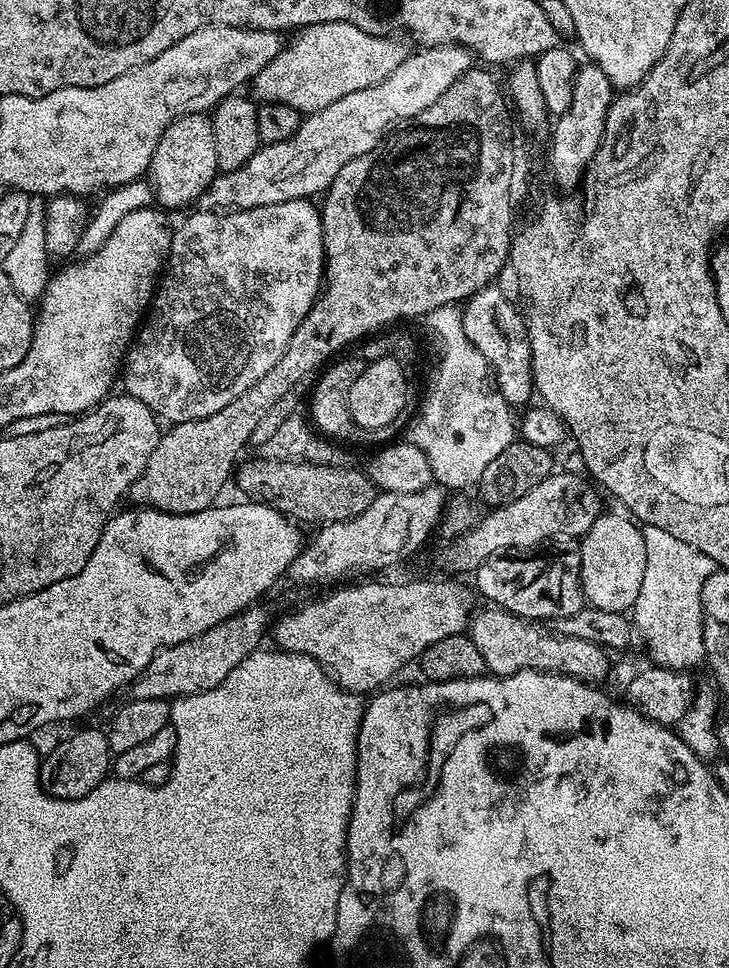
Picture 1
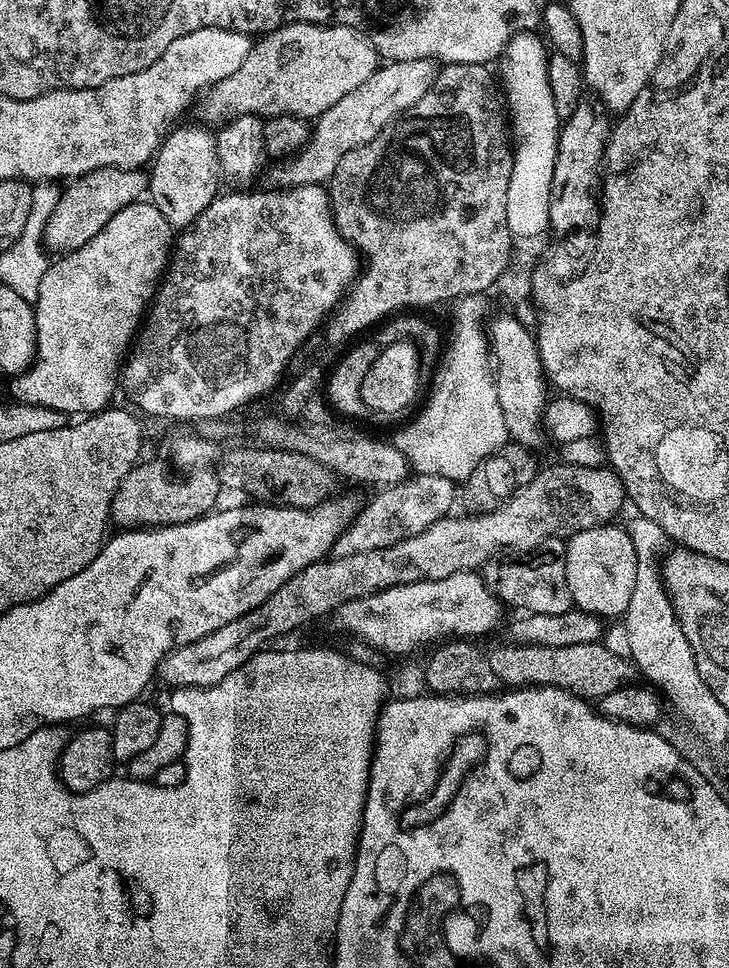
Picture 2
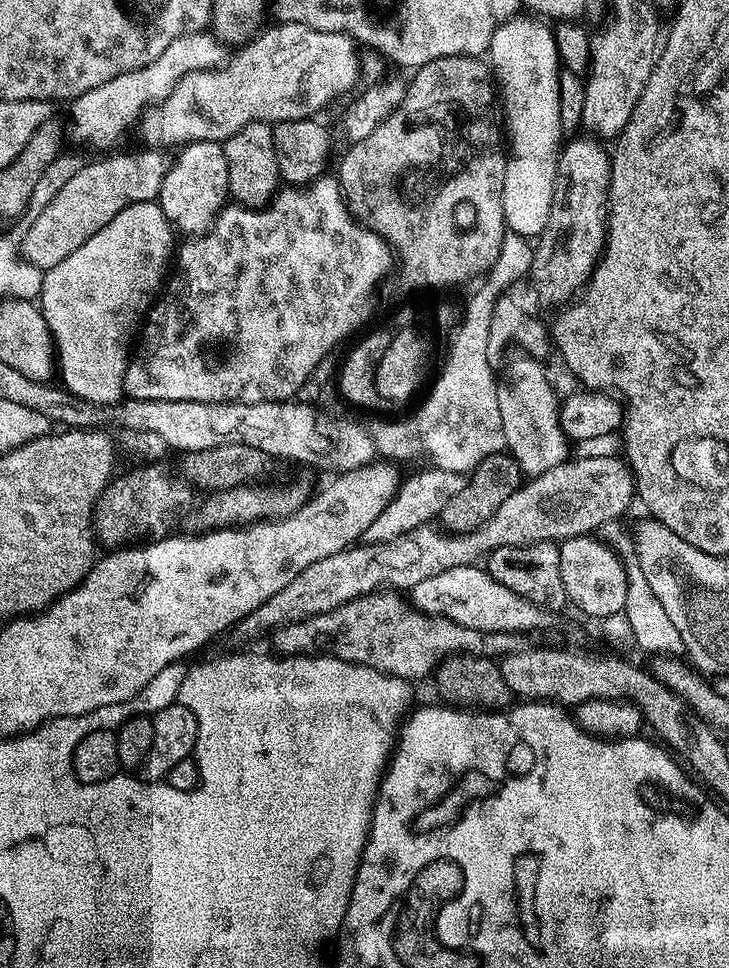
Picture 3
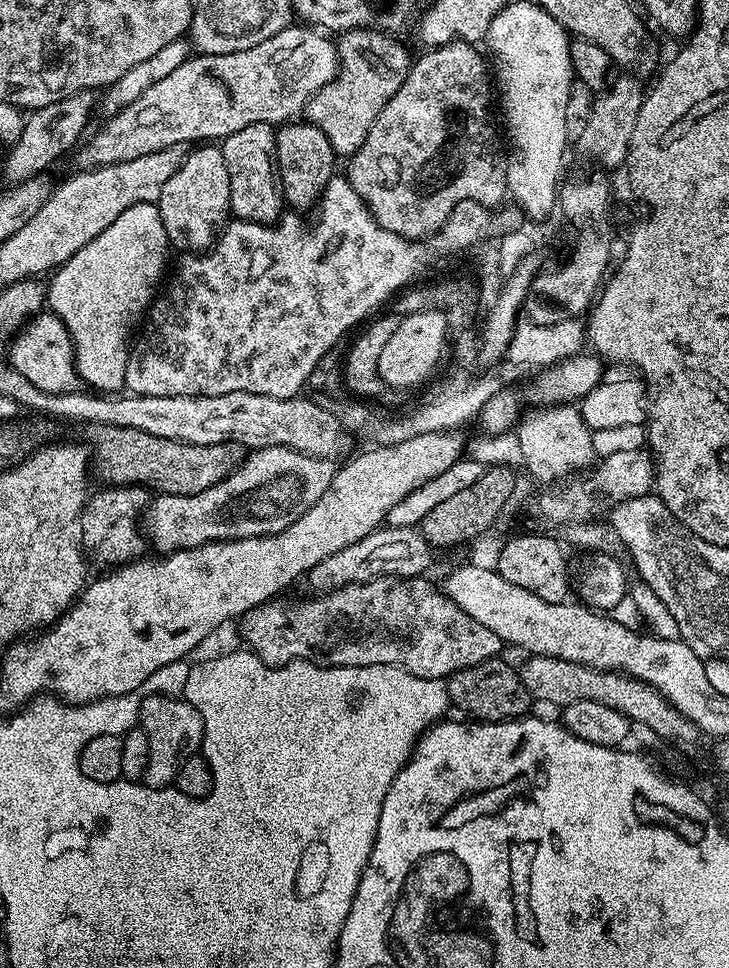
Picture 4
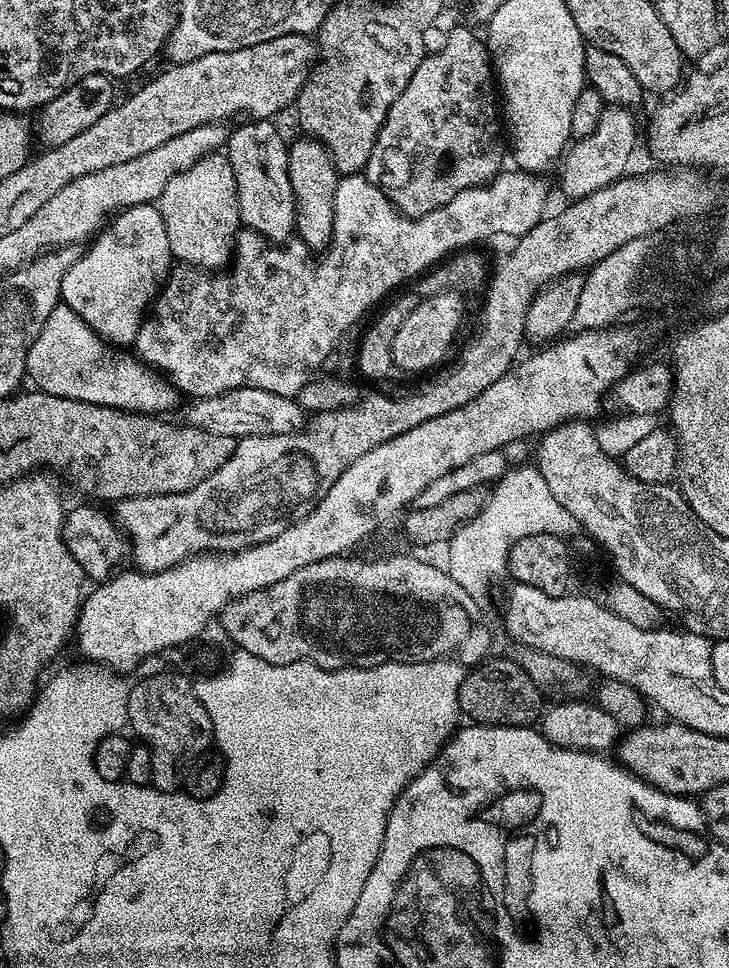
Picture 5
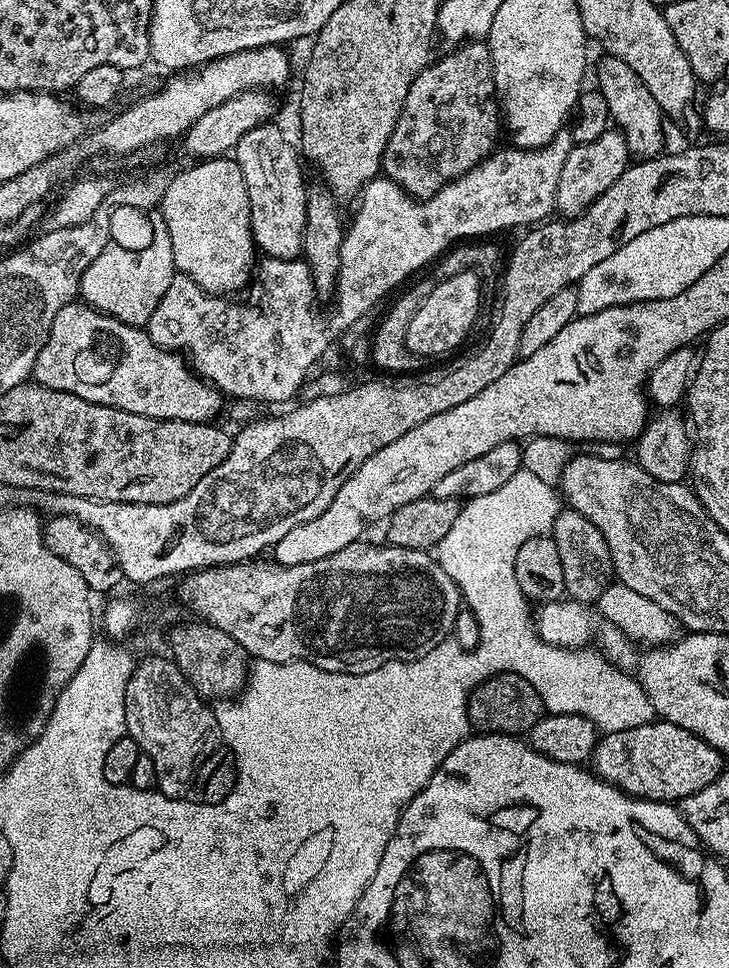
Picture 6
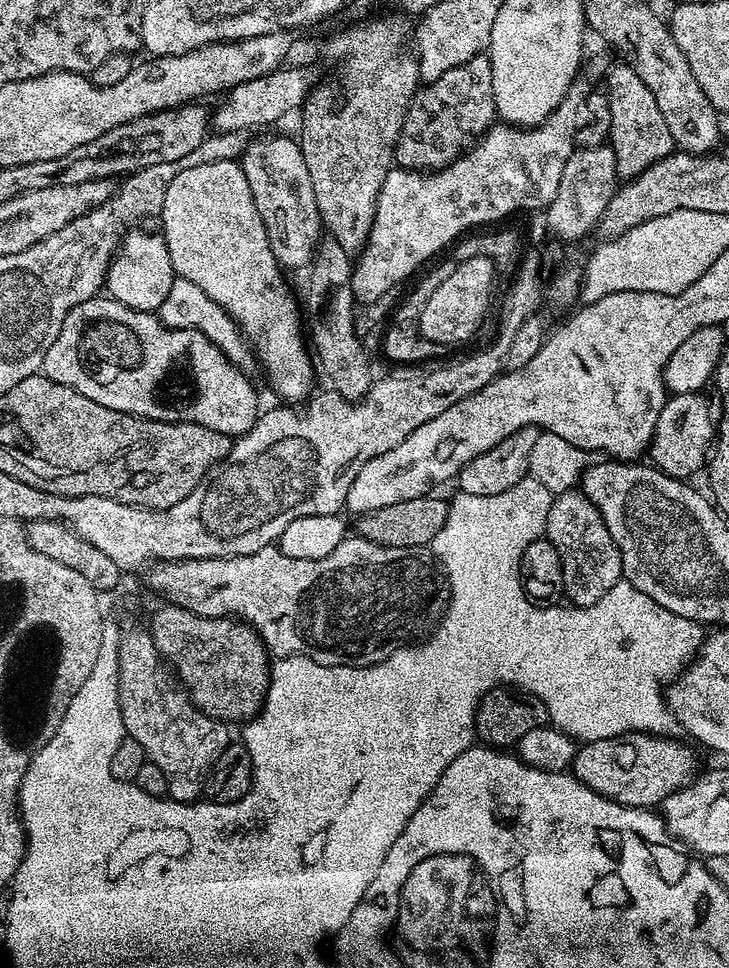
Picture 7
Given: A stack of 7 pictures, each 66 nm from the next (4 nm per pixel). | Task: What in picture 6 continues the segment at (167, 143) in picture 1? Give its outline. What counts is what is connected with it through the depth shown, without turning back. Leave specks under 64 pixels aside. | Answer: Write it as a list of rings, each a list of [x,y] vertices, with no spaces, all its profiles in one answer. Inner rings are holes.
[[[227,155],[218,156],[211,160],[201,160],[193,163],[193,168],[188,168],[185,172],[180,172],[177,176],[173,175],[168,182],[168,189],[162,201],[162,215],[166,222],[166,230],[170,234],[170,242],[172,243],[172,253],[174,254],[174,262],[176,263],[177,273],[194,278],[194,282],[206,292],[213,294],[232,294],[228,292],[236,292],[239,288],[244,288],[248,284],[248,279],[253,279],[254,269],[258,264],[258,249],[256,239],[252,237],[252,227],[250,226],[250,198],[246,198],[246,182],[242,182],[242,170],[238,166],[238,162],[234,158]]]

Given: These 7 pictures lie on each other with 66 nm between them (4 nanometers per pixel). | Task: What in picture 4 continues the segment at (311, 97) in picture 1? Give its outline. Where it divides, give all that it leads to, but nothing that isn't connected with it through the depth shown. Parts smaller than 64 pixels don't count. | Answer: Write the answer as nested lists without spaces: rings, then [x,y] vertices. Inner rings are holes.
[[[300,27],[304,28],[284,28],[266,42],[234,54],[196,54],[184,60],[178,70],[166,74],[162,82],[154,82],[130,106],[111,113],[96,136],[89,135],[75,149],[75,167],[101,168],[179,144],[220,142],[254,122],[279,126],[299,117],[310,98],[340,71],[335,43],[315,27]]]

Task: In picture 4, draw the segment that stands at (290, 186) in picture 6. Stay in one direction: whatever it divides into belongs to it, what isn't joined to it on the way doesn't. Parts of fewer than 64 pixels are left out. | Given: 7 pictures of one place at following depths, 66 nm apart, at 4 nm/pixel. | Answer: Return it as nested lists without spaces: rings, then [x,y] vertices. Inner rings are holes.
[[[262,122],[242,126],[242,130],[224,137],[222,151],[226,174],[230,174],[231,215],[259,224],[276,223],[286,208],[280,171],[276,169],[276,128]]]

